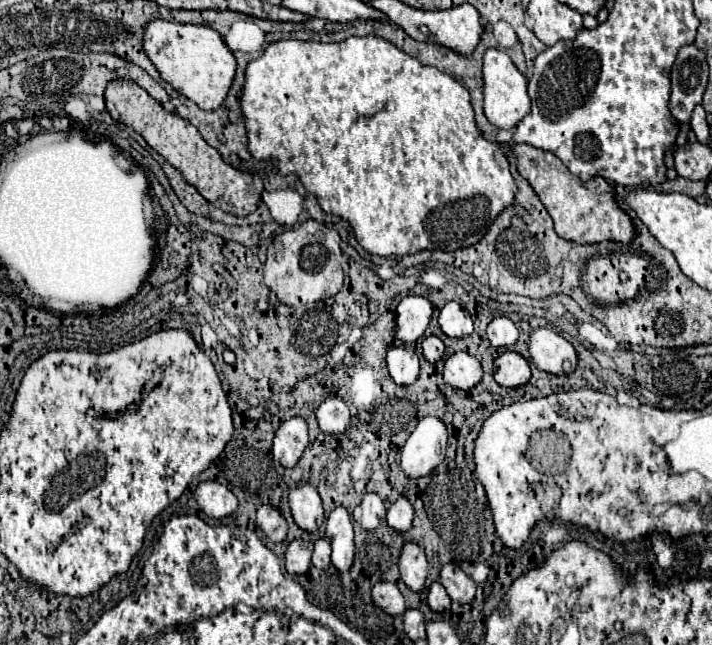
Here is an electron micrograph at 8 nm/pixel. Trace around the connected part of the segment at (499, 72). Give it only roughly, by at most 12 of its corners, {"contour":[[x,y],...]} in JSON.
{"contour":[[500,49],[484,55],[484,113],[512,129],[530,113],[526,77]]}

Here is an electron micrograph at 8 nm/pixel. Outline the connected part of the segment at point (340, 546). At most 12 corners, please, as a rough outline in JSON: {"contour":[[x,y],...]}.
{"contour":[[336,507],[326,521],[332,565],[348,571],[354,563],[352,519]]}

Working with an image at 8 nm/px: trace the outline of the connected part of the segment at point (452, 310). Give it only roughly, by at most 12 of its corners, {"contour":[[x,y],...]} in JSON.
{"contour":[[456,301],[440,309],[438,323],[448,337],[468,337],[470,313]]}

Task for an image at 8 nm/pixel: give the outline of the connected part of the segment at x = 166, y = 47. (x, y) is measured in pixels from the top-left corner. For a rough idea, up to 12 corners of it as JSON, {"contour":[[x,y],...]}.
{"contour":[[154,19],[144,51],[200,109],[218,109],[236,77],[222,35]]}

